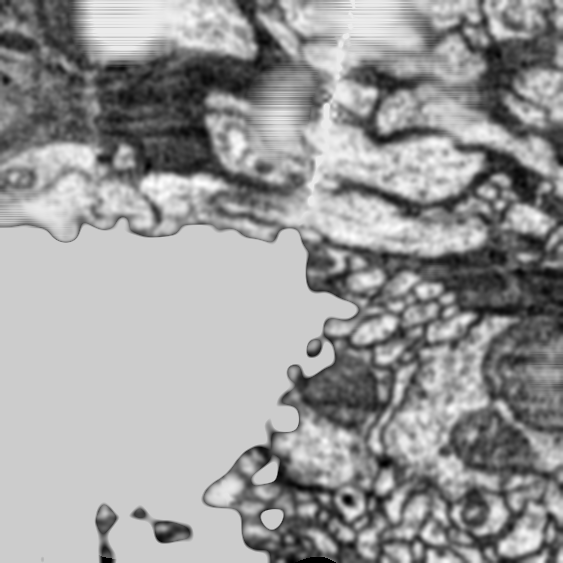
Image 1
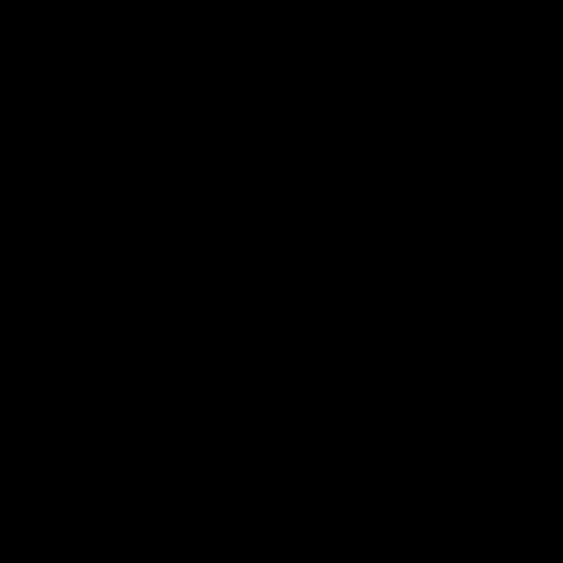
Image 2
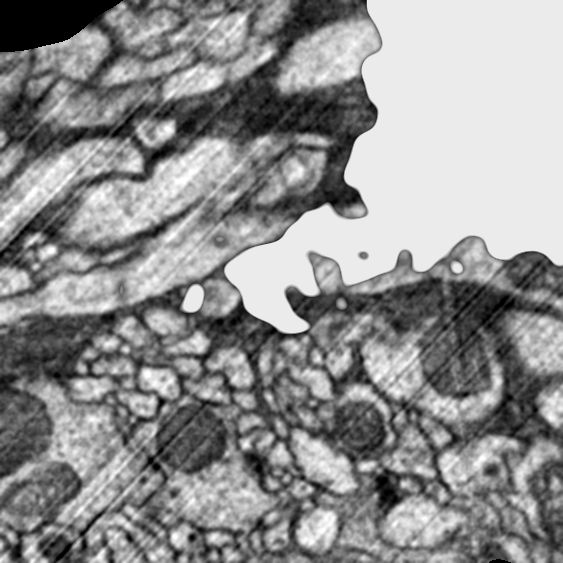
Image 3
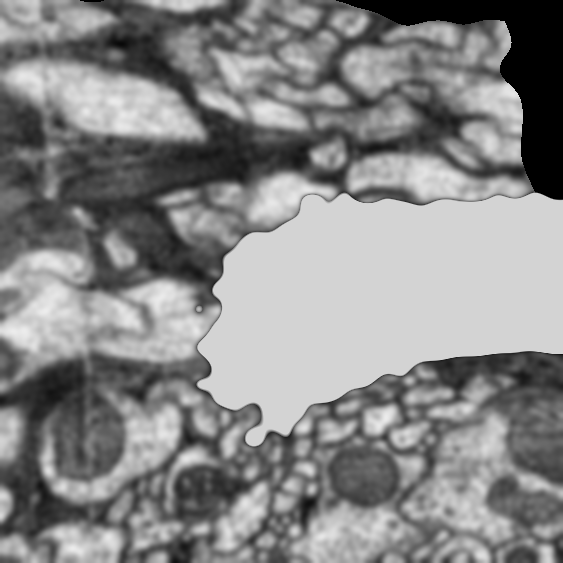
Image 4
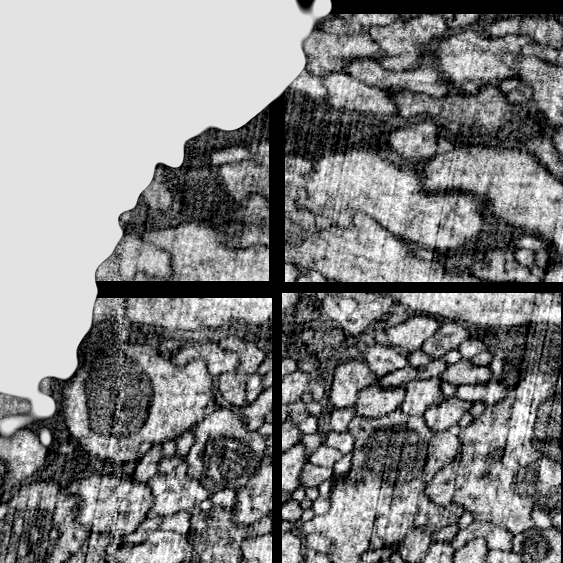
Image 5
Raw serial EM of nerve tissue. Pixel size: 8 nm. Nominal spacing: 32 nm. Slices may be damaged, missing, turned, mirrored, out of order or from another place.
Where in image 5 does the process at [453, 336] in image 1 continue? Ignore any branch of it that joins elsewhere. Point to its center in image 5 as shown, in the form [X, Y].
[491, 394]

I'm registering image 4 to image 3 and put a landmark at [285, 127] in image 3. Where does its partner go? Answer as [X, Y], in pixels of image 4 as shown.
[210, 180]

